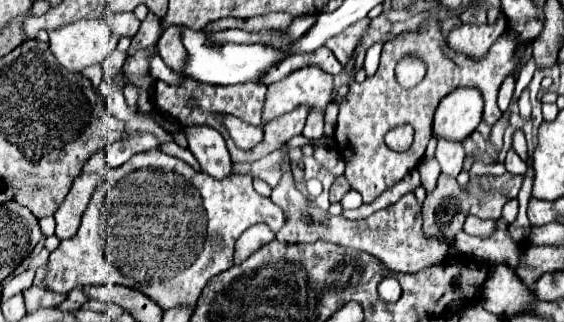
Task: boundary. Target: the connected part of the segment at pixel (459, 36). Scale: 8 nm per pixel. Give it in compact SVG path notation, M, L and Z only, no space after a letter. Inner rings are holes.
M500 16L496 24L462 24L448 34L448 46L468 58L484 58L492 44L506 32L506 18Z

